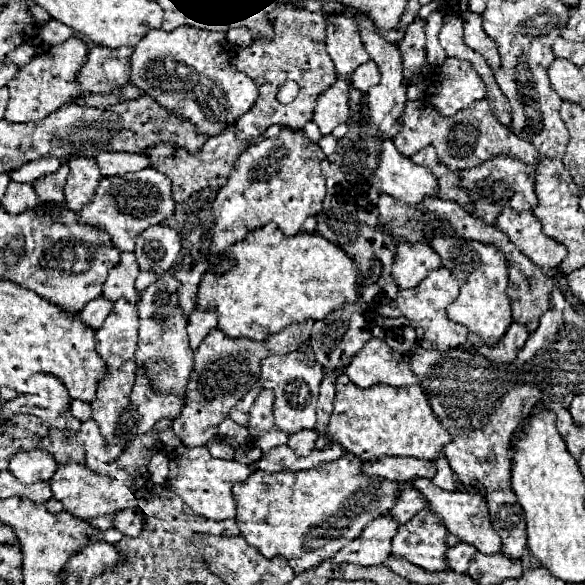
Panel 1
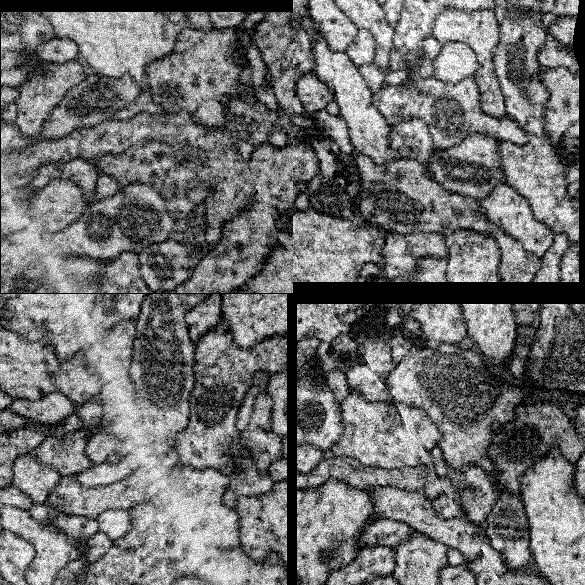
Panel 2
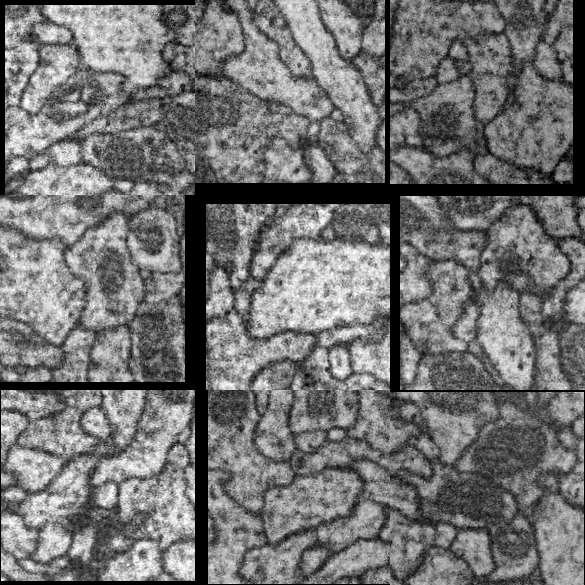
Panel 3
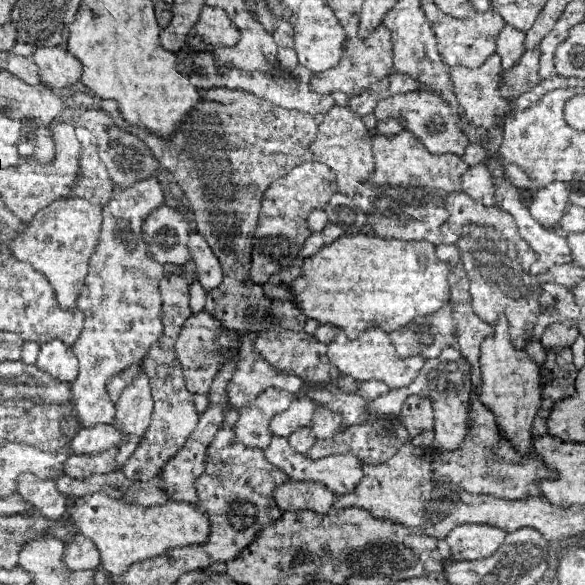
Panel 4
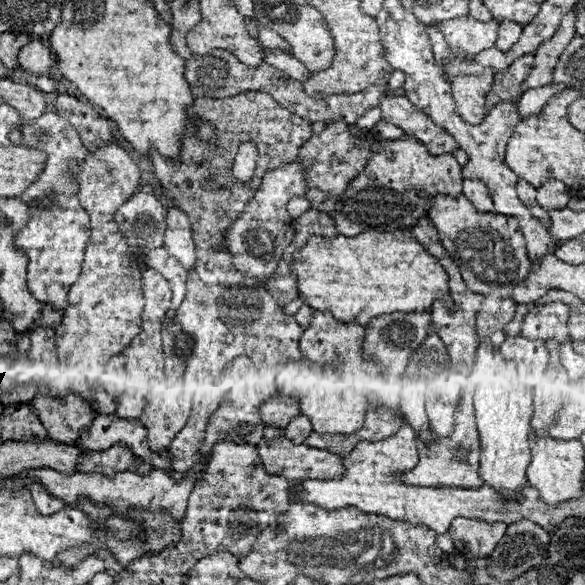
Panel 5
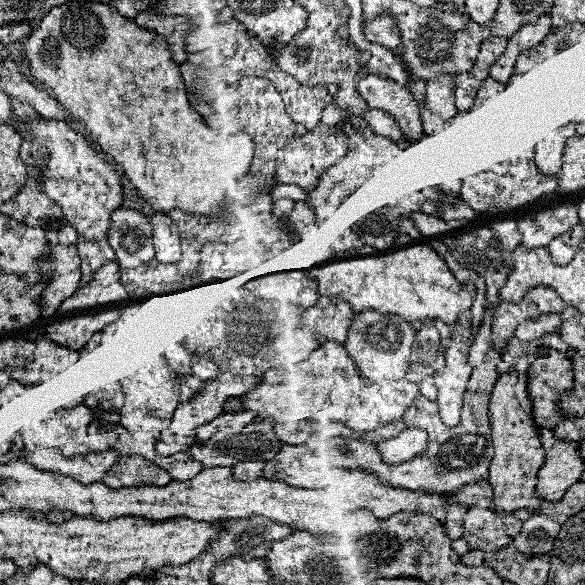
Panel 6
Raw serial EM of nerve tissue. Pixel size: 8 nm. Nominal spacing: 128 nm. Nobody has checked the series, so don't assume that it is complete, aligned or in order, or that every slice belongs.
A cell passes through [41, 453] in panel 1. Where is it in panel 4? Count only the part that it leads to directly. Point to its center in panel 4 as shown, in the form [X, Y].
[50, 503]

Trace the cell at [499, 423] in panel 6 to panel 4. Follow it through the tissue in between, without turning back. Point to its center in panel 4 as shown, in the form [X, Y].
[511, 382]

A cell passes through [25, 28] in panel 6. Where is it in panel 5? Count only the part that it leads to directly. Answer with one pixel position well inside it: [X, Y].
[4, 46]

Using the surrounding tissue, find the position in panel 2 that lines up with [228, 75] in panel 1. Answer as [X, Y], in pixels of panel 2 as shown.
[227, 79]

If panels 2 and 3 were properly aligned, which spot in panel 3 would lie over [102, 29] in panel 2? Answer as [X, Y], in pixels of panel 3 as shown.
[105, 19]

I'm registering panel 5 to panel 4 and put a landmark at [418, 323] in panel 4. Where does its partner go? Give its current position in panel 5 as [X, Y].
[402, 315]

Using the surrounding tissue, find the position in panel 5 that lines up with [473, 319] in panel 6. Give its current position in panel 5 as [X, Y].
[474, 318]

